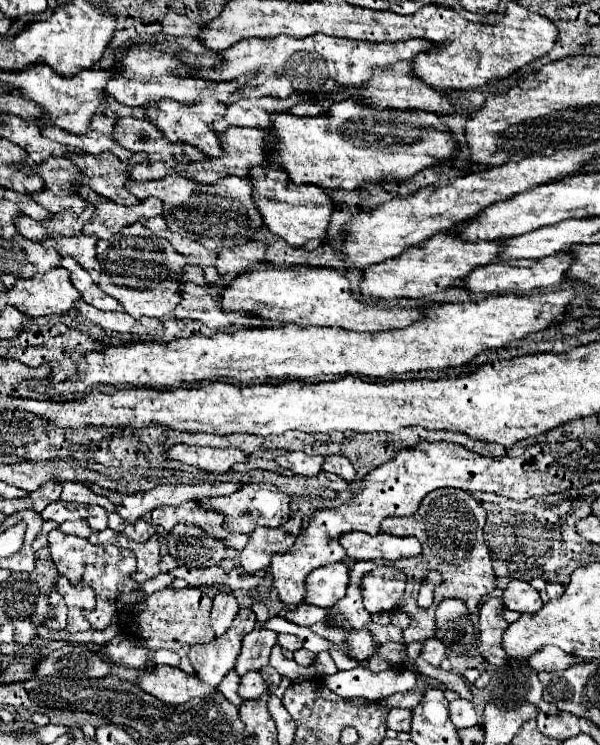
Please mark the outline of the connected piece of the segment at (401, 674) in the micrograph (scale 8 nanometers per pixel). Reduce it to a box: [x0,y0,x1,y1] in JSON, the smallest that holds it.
[324,665,420,701]

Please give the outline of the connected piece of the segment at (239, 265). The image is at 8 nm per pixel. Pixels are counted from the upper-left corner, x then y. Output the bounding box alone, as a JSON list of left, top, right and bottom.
[216,241,266,275]

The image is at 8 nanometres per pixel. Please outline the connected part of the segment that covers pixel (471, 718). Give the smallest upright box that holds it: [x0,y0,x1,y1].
[448,699,478,729]

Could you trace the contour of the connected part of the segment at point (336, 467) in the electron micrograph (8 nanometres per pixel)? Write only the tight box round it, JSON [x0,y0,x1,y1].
[322,455,356,483]

